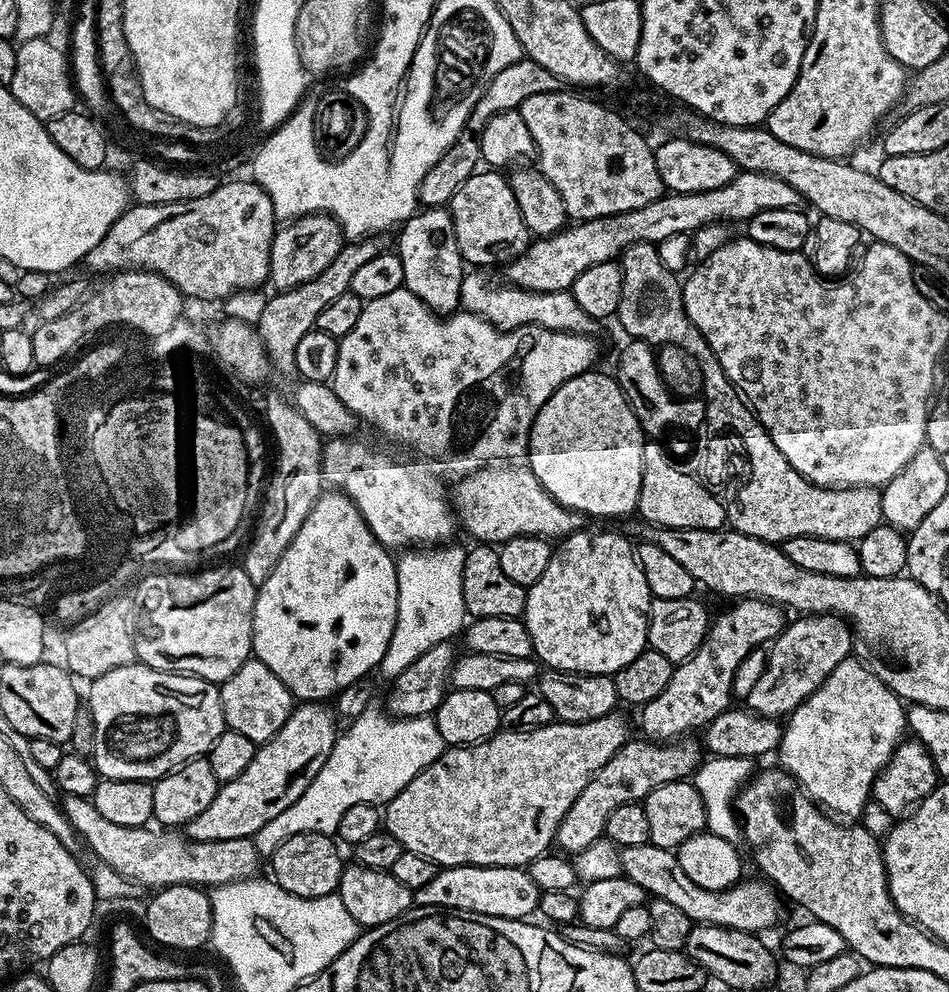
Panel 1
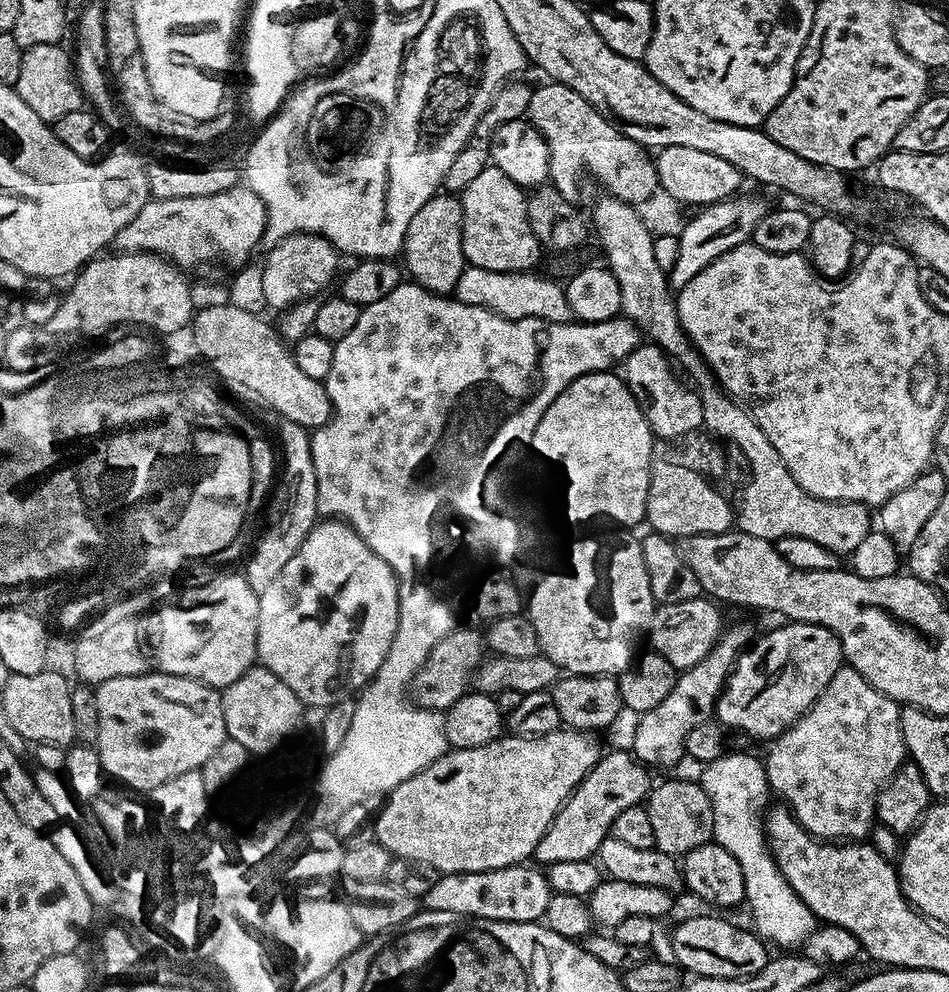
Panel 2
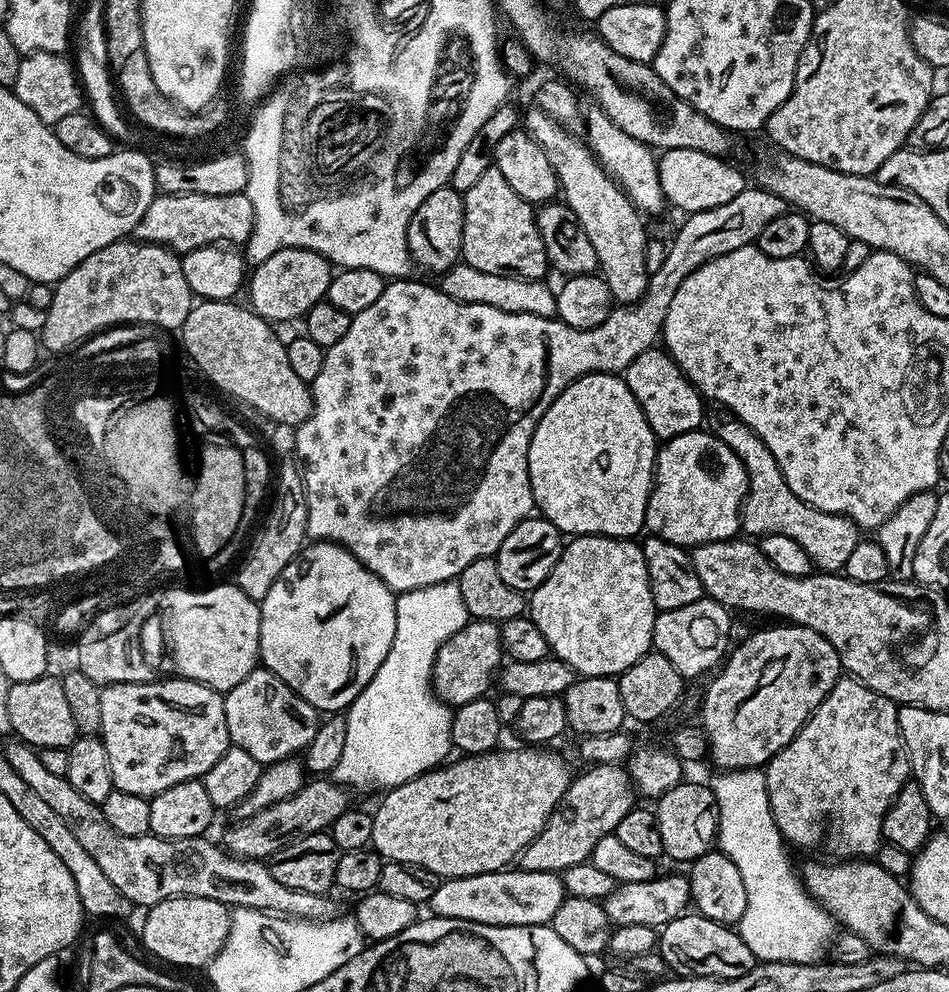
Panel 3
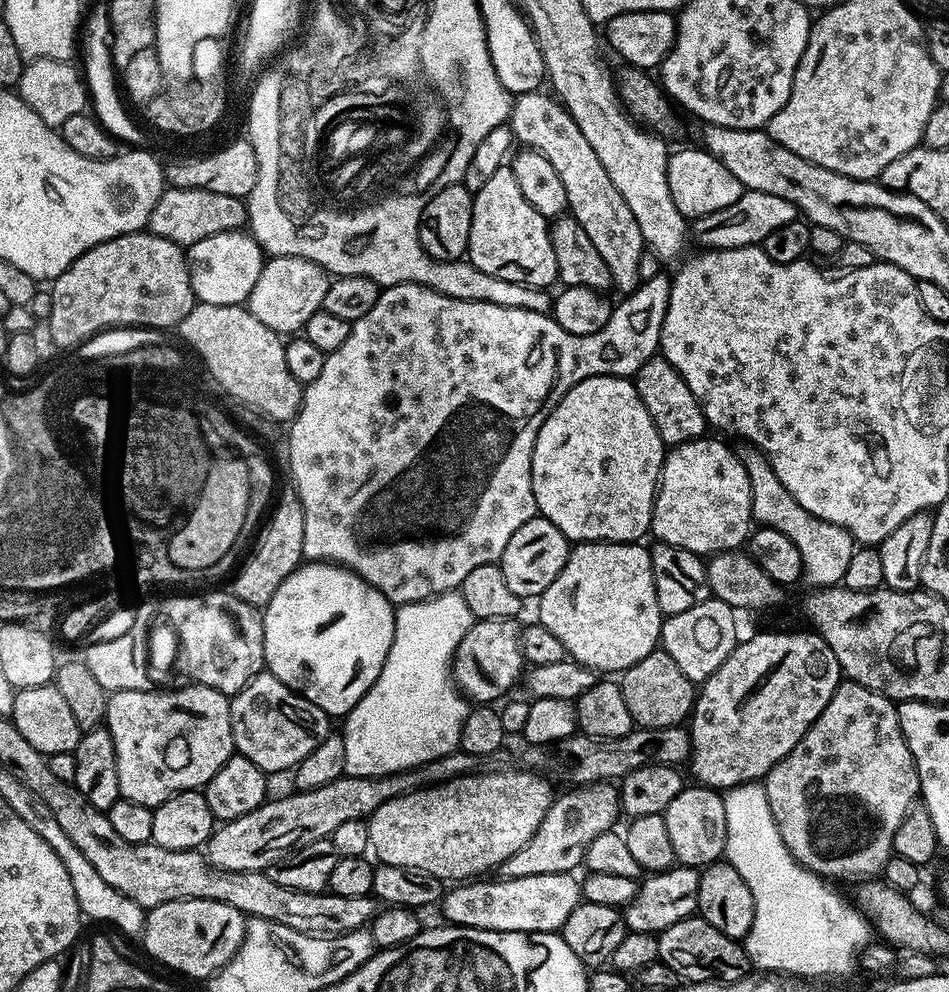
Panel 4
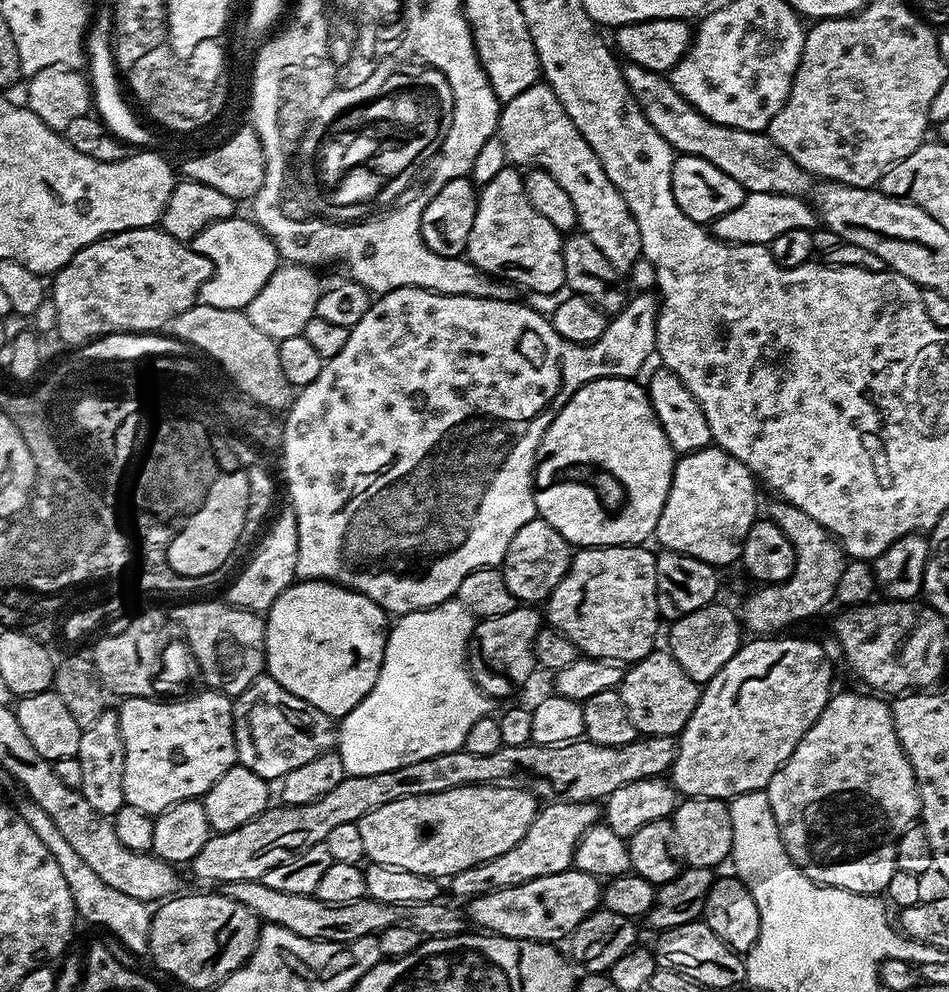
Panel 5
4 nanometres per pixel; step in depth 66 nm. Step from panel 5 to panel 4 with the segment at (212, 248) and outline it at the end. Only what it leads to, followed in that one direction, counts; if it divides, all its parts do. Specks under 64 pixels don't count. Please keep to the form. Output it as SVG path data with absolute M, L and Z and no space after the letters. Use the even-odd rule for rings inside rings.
M244 230L202 238L202 242L194 245L194 252L204 263L204 280L193 279L192 289L199 303L214 306L243 305L254 290L254 282L258 282L266 259L266 253L260 249L256 239Z

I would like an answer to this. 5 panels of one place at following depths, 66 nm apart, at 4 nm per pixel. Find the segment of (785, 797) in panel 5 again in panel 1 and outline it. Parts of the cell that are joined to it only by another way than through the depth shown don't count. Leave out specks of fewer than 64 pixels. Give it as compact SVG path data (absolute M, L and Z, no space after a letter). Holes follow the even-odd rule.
M856 659L838 662L838 666L830 670L826 682L822 682L814 694L810 694L803 704L791 712L780 735L778 749L779 767L789 772L804 793L825 813L836 818L856 818L861 815L871 797L872 784L886 762L890 762L896 753L896 747L905 739L908 726L905 701L896 696L886 682L882 682L882 678L878 678L878 674L874 674L867 663L864 665Z

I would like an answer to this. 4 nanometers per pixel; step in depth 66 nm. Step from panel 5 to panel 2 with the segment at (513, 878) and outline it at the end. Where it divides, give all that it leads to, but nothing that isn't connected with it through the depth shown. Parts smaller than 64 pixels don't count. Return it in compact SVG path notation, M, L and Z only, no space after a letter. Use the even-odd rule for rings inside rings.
M605 751L590 774L582 778L572 796L558 810L550 830L542 842L538 842L534 853L535 863L549 866L558 862L592 860L599 853L601 842L609 839L614 818L618 818L622 810L630 810L630 806L647 801L648 793L654 787L651 774L650 768L637 760L631 751Z

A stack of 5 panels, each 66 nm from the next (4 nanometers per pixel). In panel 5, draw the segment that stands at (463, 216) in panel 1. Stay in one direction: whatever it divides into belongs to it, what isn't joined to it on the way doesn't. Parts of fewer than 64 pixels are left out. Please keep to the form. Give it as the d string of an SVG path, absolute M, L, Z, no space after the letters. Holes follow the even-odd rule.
M506 166L498 170L497 176L490 178L490 182L486 182L479 189L476 197L474 226L470 226L466 256L473 266L480 268L493 278L511 282L513 285L521 284L522 287L529 288L532 292L541 292L542 295L548 296L551 292L565 287L566 275L561 252L562 233L546 218L542 218L542 214L535 212L524 189L524 176L515 171L519 172L515 167Z

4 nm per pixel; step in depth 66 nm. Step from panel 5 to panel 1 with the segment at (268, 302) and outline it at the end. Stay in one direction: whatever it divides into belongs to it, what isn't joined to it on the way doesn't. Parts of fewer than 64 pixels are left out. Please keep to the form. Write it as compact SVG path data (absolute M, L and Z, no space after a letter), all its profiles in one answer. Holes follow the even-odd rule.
M313 213L310 216L299 216L277 229L270 250L268 280L273 289L283 290L297 288L322 274L334 258L338 258L340 249L346 243L340 224L328 213Z

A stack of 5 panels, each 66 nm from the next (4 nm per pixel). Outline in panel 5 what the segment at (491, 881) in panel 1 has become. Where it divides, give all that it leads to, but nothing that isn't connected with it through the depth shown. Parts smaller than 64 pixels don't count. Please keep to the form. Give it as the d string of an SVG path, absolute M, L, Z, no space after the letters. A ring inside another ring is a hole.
M569 870L550 874L542 878L534 878L530 882L522 882L518 886L509 888L496 888L492 892L487 892L481 896L474 896L466 904L466 916L472 920L477 929L493 936L505 936L511 940L538 940L541 942L561 942L567 941L572 935L572 931L578 927L582 921L601 907L602 884L599 879L585 872Z

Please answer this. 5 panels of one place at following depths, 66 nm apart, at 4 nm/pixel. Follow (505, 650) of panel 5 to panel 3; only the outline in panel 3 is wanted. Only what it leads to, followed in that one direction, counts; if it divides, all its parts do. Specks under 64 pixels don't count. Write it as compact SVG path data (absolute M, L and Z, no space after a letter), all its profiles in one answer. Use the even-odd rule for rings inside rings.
M469 619L458 634L454 634L438 650L436 665L432 671L432 686L443 704L458 709L466 702L474 702L493 686L505 659L504 643L500 640L500 624L495 620Z

